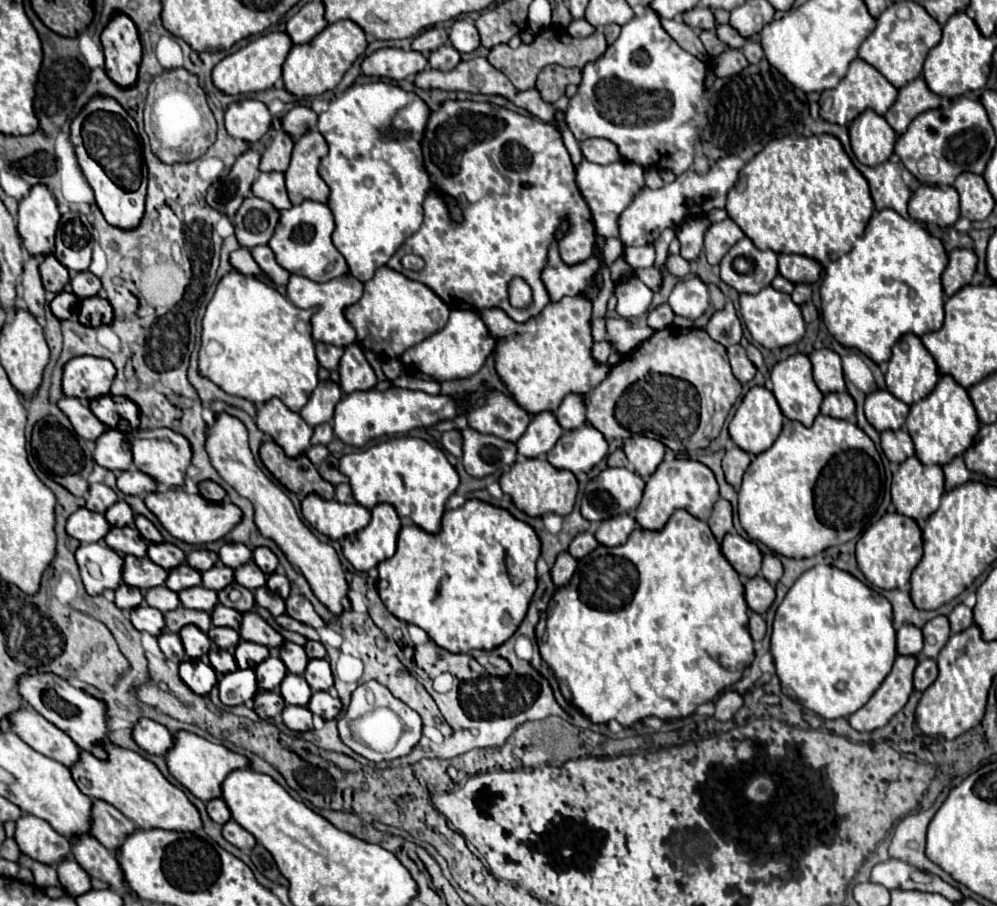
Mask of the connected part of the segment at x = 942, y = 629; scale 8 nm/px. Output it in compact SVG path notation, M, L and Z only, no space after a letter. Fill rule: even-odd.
M937 616L933 620L929 620L923 626L923 638L925 638L925 648L923 648L923 656L927 658L937 658L939 650L945 646L947 638L951 636L951 628L945 616Z

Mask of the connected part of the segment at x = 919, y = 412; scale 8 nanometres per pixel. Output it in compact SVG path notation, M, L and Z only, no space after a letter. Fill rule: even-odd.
M941 376L935 390L927 398L911 406L905 426L913 438L915 456L923 464L945 466L955 456L961 456L973 444L975 434L981 424L977 420L975 408L971 406L967 390L959 386L951 376Z

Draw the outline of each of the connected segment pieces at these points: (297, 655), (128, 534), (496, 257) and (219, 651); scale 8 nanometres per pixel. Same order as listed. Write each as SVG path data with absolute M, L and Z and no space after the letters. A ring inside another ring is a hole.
M283 642L283 646L279 646L277 650L277 656L281 658L281 662L285 664L285 668L293 674L303 674L309 658L305 656L305 650L293 642Z
M123 526L123 528L111 528L105 538L107 546L119 554L133 554L137 558L143 558L147 554L147 542L139 536L135 526Z
M445 100L435 112L429 114L421 148L425 170L433 184L423 202L423 224L391 256L387 268L403 274L409 280L429 286L451 310L479 312L483 308L501 308L515 322L525 322L527 318L539 314L539 310L543 310L543 306L547 306L551 300L541 280L541 272L547 266L547 250L561 218L569 216L571 220L569 234L559 242L559 256L567 266L585 262L595 248L595 226L591 222L591 212L575 184L575 168L563 144L561 132L547 122L539 122L489 102ZM447 196L459 204L463 214L461 222L449 218L449 208L445 202ZM403 254L421 256L425 260L425 268L421 272L405 270L399 264ZM513 276L525 278L525 282L531 286L533 300L525 308L513 308L509 304L507 284Z
M215 646L209 650L209 664L217 674L227 674L237 668L233 654L223 648L215 648Z

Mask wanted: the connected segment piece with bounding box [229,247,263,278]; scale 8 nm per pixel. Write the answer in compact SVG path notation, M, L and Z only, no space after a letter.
M244 247L235 250L235 252L231 252L229 262L231 262L233 270L237 270L239 274L245 274L245 276L257 276L257 278L263 276L261 270L259 270L259 266L255 264L255 260L253 260L249 251Z

